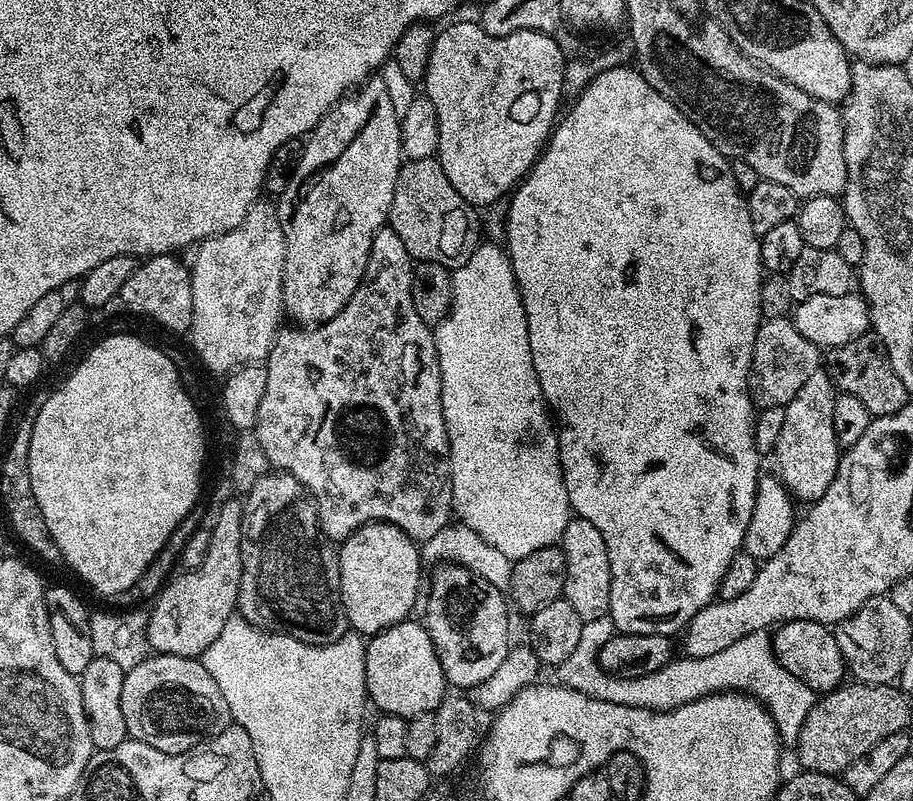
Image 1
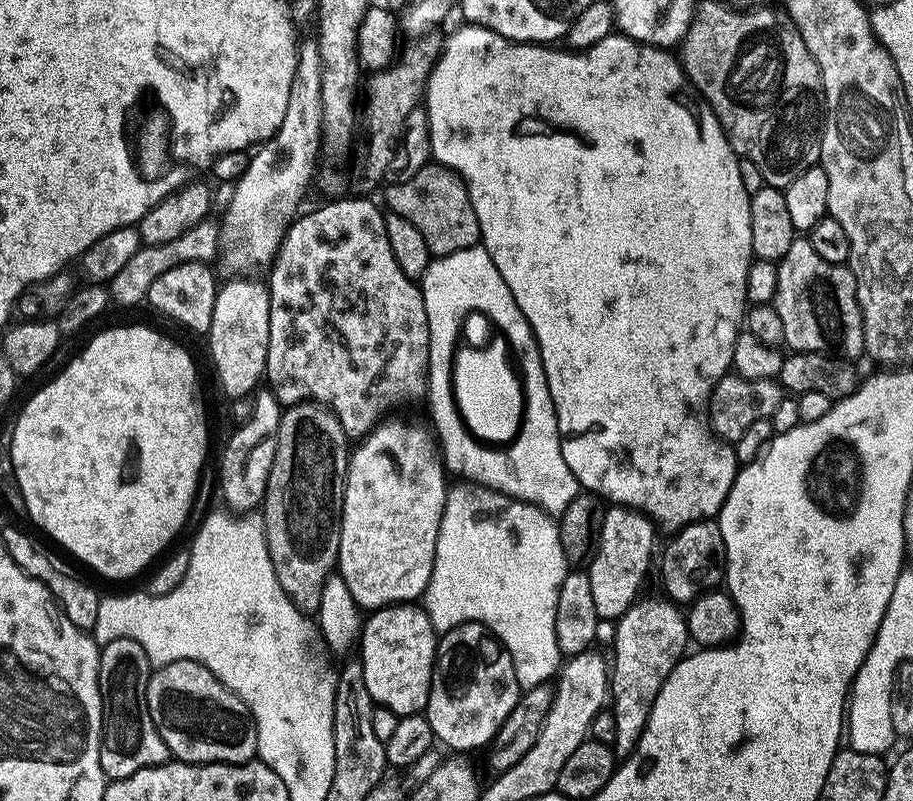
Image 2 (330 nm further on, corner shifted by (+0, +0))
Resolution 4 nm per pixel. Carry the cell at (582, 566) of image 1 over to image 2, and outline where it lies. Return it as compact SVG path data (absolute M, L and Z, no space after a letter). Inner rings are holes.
M608 506L605 507L602 526L598 534L596 550L592 554L592 559L586 565L586 571L590 578L590 591L594 597L594 610L600 615L601 621L615 622L630 610L632 605L637 603L641 595L640 587L644 584L644 579L648 576L648 567L653 567L654 556L652 560L652 547L656 544L656 532L651 519L644 513L636 511L635 508L627 506Z

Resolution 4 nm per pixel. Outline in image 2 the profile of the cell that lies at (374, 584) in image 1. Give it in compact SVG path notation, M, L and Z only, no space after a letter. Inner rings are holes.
M387 419L385 422L381 422L368 433L367 436L363 437L359 441L360 444L352 452L352 457L348 460L348 473L343 473L342 484L344 480L344 505L341 503L338 508L338 523L340 526L340 559L338 561L338 574L346 582L346 586L350 586L350 594L354 594L354 602L358 602L361 609L364 610L375 610L377 608L387 608L389 604L403 604L405 602L416 602L421 599L424 595L424 591L428 588L428 583L430 582L430 574L434 570L434 558L436 557L436 543L438 542L438 530L440 529L440 523L442 522L442 514L444 513L444 503L448 497L449 485L444 484L444 476L446 477L446 469L442 463L441 457L438 455L438 444L434 439L433 433L427 432L424 428L419 428L416 424L403 424L400 420Z

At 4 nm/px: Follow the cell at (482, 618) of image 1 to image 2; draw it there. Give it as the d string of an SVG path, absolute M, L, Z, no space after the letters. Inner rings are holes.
M459 624L439 637L426 709L432 735L439 743L457 748L460 754L491 745L521 695L510 654L484 625Z

